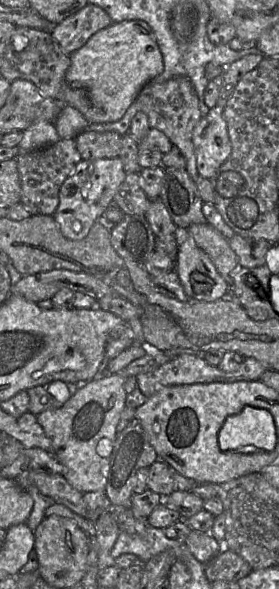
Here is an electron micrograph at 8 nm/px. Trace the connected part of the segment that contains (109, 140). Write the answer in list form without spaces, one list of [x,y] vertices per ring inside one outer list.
[[[88,128],[79,133],[76,147],[83,160],[119,157],[123,136],[115,131],[97,132]]]

